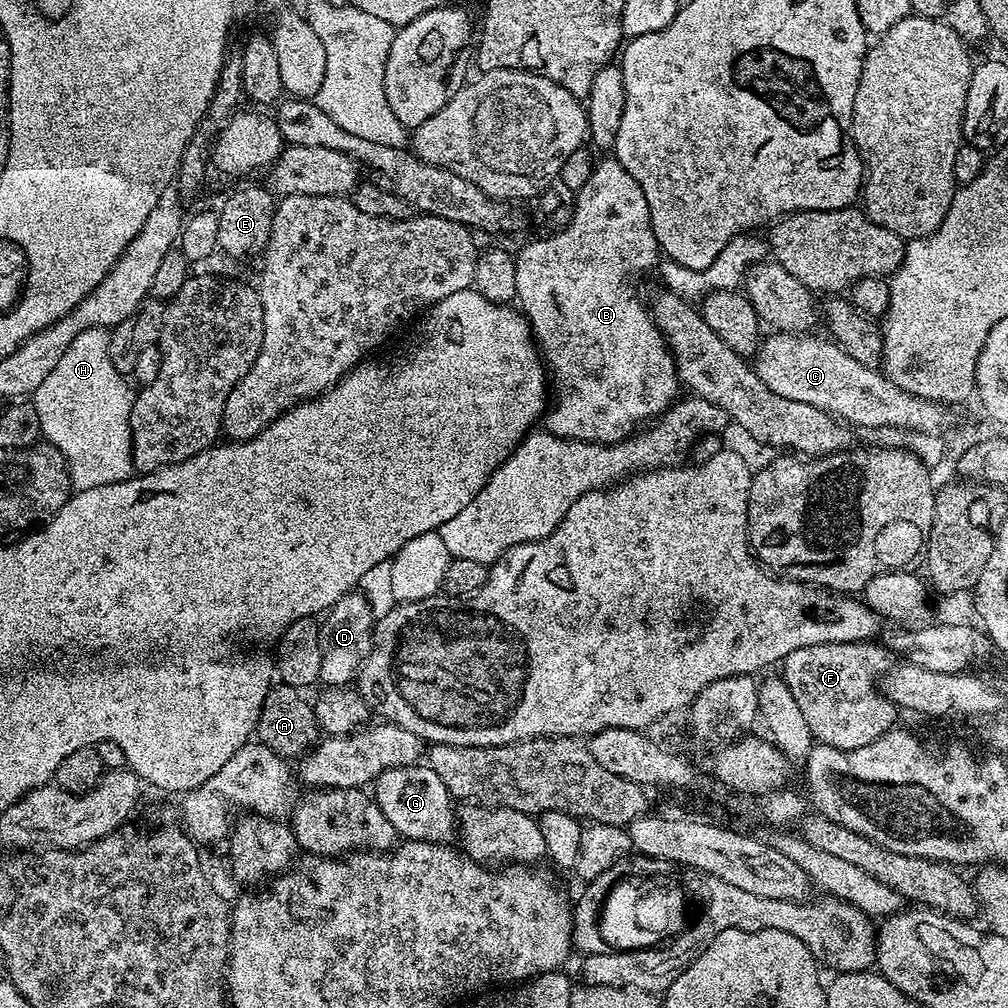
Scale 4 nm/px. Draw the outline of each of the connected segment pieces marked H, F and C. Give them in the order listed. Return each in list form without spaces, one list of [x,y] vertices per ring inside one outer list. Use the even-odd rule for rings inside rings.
[[[107,328],[82,330],[82,334],[78,334],[78,338],[70,342],[70,346],[66,346],[66,354],[58,358],[54,370],[46,374],[42,386],[38,386],[38,390],[30,397],[30,403],[37,410],[43,439],[64,455],[64,460],[68,463],[68,476],[72,479],[73,489],[78,492],[90,490],[94,486],[106,486],[119,480],[127,480],[134,472],[130,430],[134,388],[122,373],[114,370],[114,362],[110,362],[109,335]]]
[[[861,642],[859,644],[815,644],[814,646],[802,646],[790,654],[782,661],[782,675],[790,694],[794,694],[794,702],[798,704],[798,710],[802,710],[802,718],[806,718],[806,726],[810,726],[813,737],[821,744],[828,744],[832,748],[837,748],[845,752],[846,750],[858,750],[862,746],[870,746],[879,736],[884,736],[893,727],[896,720],[898,708],[887,699],[880,691],[877,680],[884,675],[886,671],[894,664],[893,653],[889,652],[887,647],[881,646],[876,642]]]
[[[777,332],[763,337],[762,343],[754,357],[754,371],[774,394],[782,394],[782,398],[790,398],[790,402],[806,402],[806,406],[818,406],[818,410],[830,412],[849,425],[862,428],[909,428],[909,433],[943,433],[948,424],[949,409],[943,404],[936,404],[926,398],[918,398],[890,382],[883,371],[876,371],[861,362],[850,358],[839,344],[831,339],[819,340],[816,334],[801,334],[799,332]]]

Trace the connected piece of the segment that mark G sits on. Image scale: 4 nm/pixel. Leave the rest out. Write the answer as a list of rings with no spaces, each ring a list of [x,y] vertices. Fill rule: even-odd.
[[[427,764],[400,766],[383,772],[374,781],[372,797],[403,839],[447,843],[456,832],[458,818],[442,778]]]

